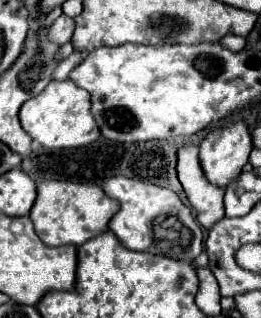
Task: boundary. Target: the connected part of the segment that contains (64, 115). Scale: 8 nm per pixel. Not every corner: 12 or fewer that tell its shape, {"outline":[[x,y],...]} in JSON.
{"outline":[[51,81],[23,103],[23,129],[45,149],[99,139],[89,93]]}

